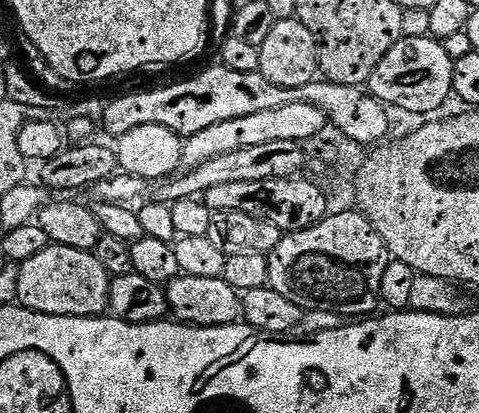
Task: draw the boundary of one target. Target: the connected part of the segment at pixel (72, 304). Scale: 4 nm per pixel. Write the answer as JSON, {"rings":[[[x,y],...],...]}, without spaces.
{"rings":[[[51,242],[17,267],[21,307],[53,316],[100,316],[109,309],[112,273],[93,251]]]}

